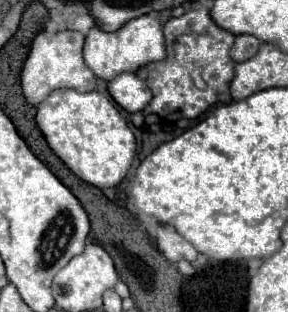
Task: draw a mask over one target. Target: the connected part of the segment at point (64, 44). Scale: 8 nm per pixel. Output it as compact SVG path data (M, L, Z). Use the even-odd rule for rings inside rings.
M65 30L65 32L57 32L57 34L39 32L35 36L29 56L23 64L23 72L21 72L21 86L23 86L23 94L29 104L33 104L33 106L41 104L49 96L49 92L57 90L57 88L71 88L77 92L95 90L97 78L89 70L89 66L83 62L83 52L81 52L83 42L85 42L85 36L81 32L73 32L73 30Z

